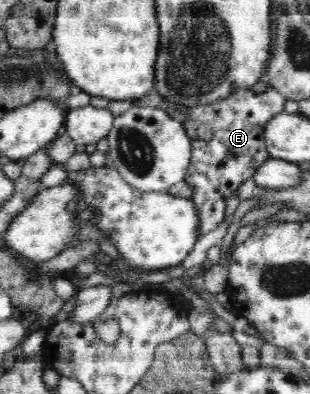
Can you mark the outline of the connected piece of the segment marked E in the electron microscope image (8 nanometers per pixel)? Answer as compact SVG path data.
M259 82L250 90L236 91L229 98L209 106L180 108L188 117L184 125L193 143L185 182L193 189L189 199L196 202L201 213L200 235L210 233L226 220L226 199L271 158L266 152L265 131L273 118L284 112L286 101L282 93Z

